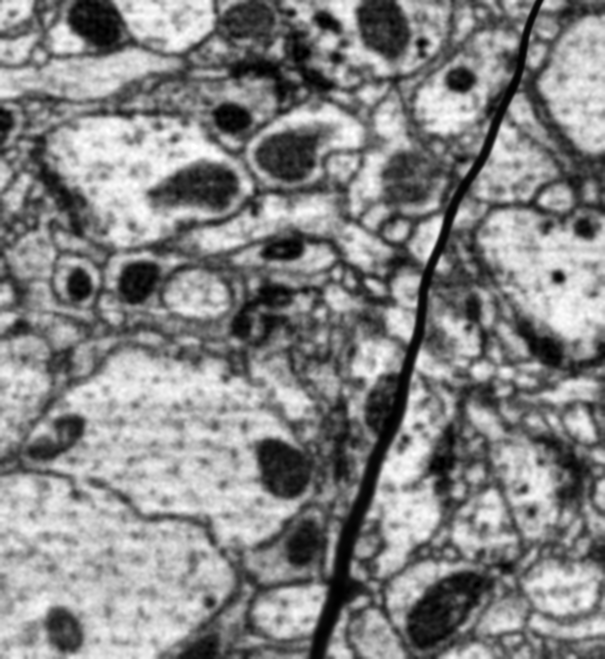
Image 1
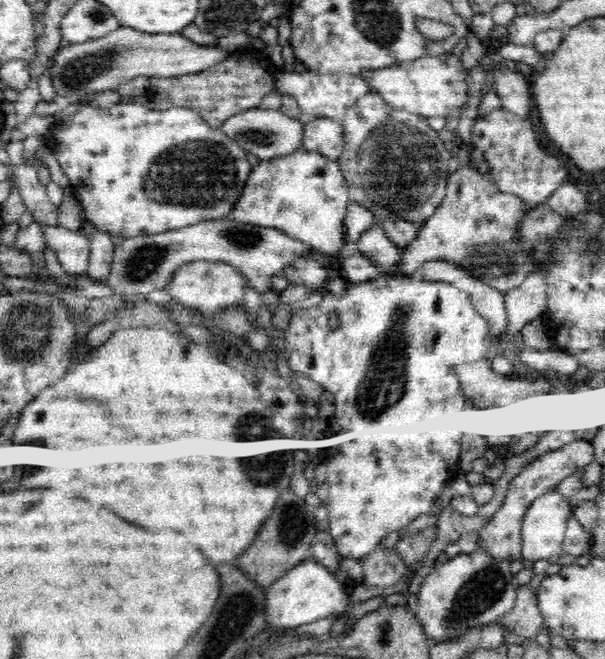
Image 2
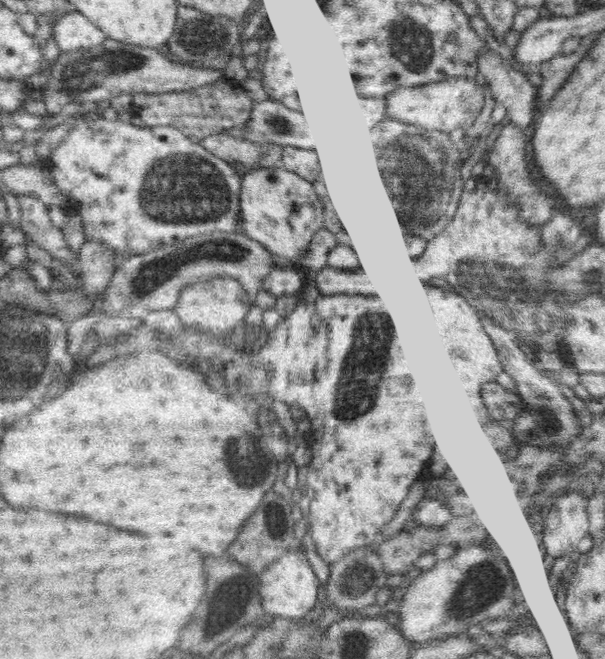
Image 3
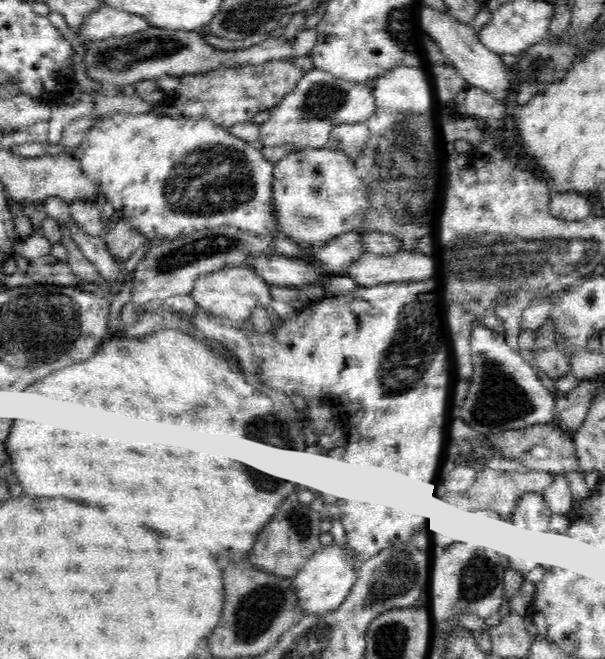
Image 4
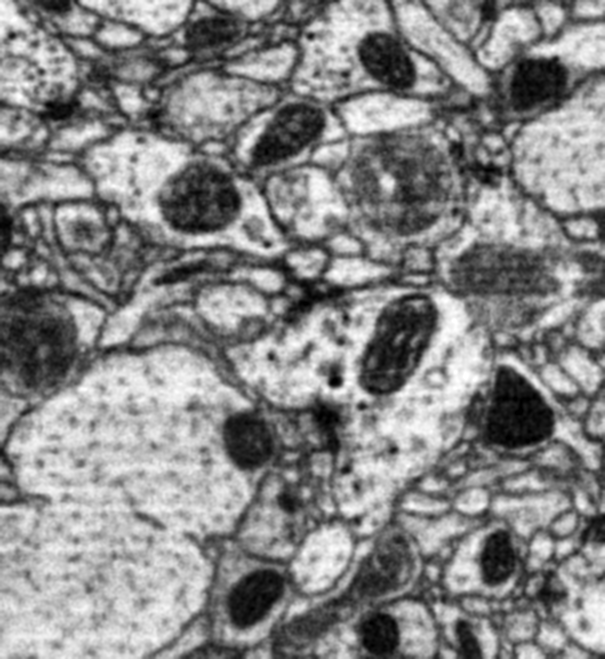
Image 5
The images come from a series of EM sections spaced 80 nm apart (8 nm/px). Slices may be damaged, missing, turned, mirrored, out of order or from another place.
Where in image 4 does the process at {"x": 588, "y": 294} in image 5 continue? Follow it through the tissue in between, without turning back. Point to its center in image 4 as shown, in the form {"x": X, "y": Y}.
{"x": 504, "y": 258}

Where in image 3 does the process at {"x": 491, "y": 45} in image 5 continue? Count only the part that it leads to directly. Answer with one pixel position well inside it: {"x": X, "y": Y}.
{"x": 542, "y": 41}

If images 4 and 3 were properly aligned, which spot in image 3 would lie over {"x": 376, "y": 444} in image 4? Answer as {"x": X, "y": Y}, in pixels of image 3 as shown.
{"x": 335, "y": 465}

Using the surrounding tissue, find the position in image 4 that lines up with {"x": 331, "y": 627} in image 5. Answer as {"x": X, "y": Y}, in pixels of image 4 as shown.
{"x": 341, "y": 635}

